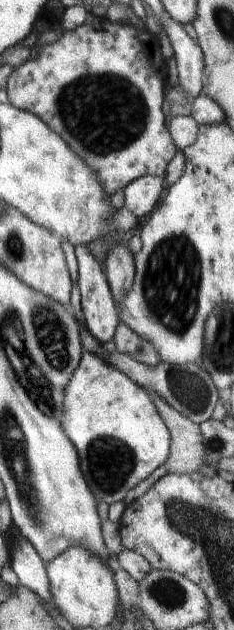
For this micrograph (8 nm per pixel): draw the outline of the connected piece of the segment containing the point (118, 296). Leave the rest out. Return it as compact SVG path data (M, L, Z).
M118 245L109 252L105 263L105 275L116 306L124 301L131 289L135 275L134 255L130 249Z

